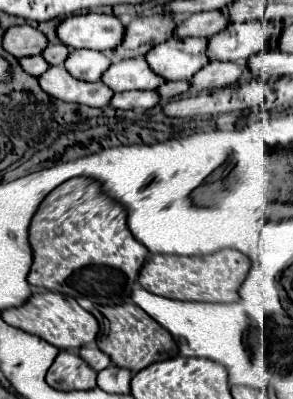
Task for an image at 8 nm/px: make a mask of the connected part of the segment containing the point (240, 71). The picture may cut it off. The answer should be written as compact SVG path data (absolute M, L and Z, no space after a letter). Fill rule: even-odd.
M209 62L191 78L191 84L195 90L225 88L239 82L245 76L245 72L247 66L241 62Z

